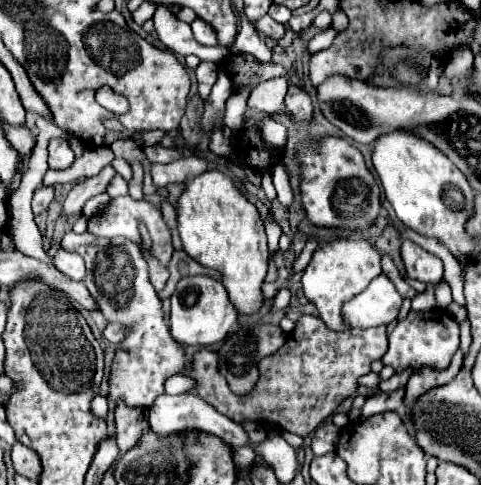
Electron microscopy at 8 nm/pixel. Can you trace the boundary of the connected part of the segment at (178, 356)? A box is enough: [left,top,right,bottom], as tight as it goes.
[61,232,187,408]

